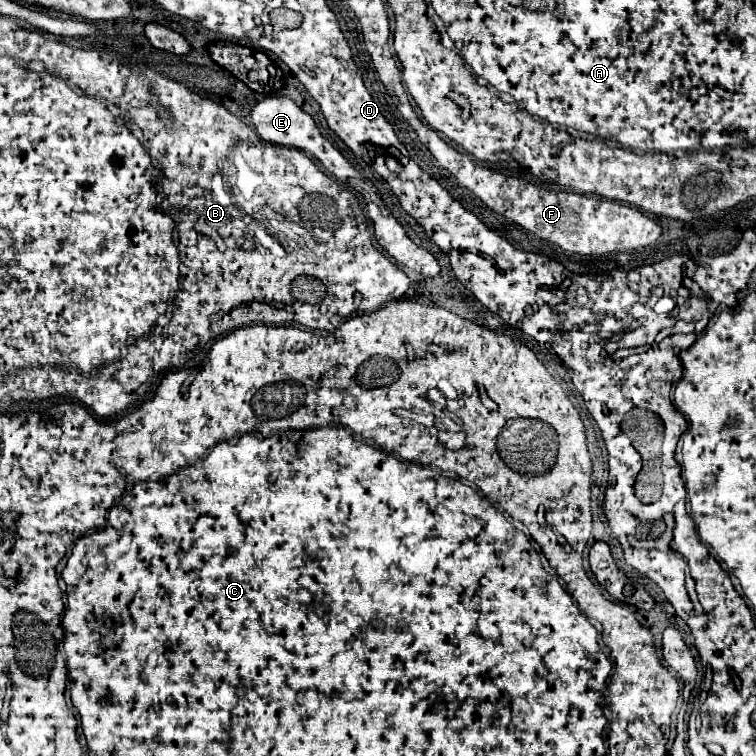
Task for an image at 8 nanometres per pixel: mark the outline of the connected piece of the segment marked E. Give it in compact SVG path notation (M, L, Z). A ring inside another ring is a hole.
M269 94L261 100L255 102L255 106L251 108L251 120L253 120L253 126L259 134L261 140L265 142L271 142L271 144L281 144L281 146L291 146L291 148L297 148L301 152L307 152L311 154L313 158L317 158L323 168L333 174L339 182L343 184L349 184L349 178L355 178L359 172L343 158L343 154L331 144L327 142L319 128L315 126L313 118L309 114L305 114L291 98L283 98L283 96L277 96L277 94ZM353 174L353 176L351 176Z

